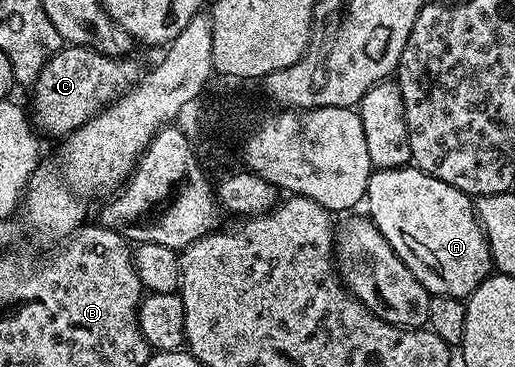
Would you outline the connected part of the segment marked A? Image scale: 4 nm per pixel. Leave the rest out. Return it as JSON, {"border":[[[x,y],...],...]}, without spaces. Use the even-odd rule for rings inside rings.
{"border":[[[405,166],[402,168],[378,168],[373,171],[372,176],[368,180],[366,205],[367,204],[368,209],[366,209],[366,215],[368,219],[371,220],[373,226],[380,231],[382,238],[386,238],[386,242],[390,242],[394,254],[398,254],[398,258],[402,258],[402,262],[406,262],[410,274],[414,274],[414,278],[418,278],[418,282],[422,282],[422,286],[426,286],[426,290],[432,296],[453,296],[459,300],[464,300],[471,296],[472,291],[493,271],[490,246],[486,242],[484,232],[481,230],[480,223],[476,217],[473,197],[466,195],[461,188],[450,186],[450,182],[442,182],[438,178],[426,174],[421,168],[415,166]]]}

